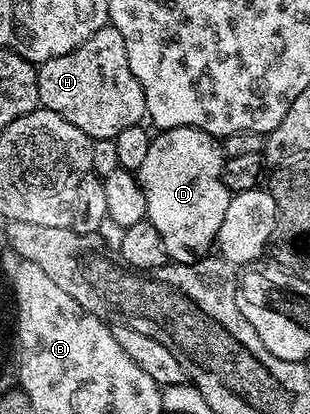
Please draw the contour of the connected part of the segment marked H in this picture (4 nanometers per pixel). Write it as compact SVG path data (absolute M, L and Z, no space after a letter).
M109 24L101 26L84 44L80 44L72 52L64 56L56 56L52 60L41 63L38 71L38 104L43 110L56 112L68 124L76 124L80 132L84 132L90 139L115 138L124 128L139 125L146 118L146 101L144 88L136 76L132 76L132 68L128 68L128 48L124 48L124 36L116 32L116 28Z

